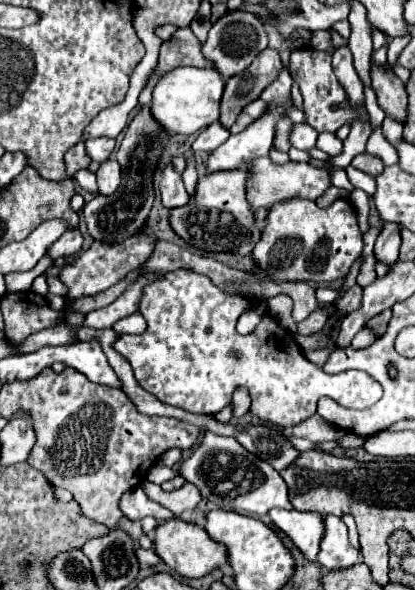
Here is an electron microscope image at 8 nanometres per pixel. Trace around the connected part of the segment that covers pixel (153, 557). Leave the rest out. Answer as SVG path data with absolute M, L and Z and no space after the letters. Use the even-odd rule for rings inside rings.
M139 545L135 547L137 551L137 559L139 559L139 567L141 569L149 569L149 567L153 567L153 565L157 565L159 563L159 557L157 557L157 553L153 551L153 549L149 549L149 551L145 551L145 549L141 549Z

